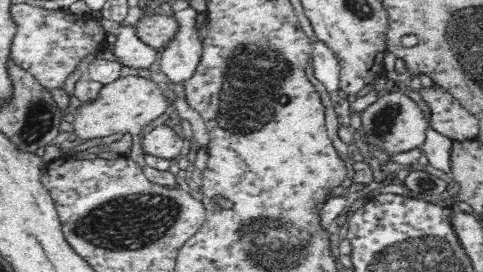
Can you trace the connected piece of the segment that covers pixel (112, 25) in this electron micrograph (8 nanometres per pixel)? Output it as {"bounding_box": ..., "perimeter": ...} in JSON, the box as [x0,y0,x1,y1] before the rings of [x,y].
{"bounding_box":[97,17,156,70],"perimeter":[[[97,17],[97,21],[107,33],[116,35],[117,40],[111,51],[123,70],[149,70],[155,64],[156,50],[143,44],[135,35],[133,27],[123,27],[118,22],[106,18]]]}

